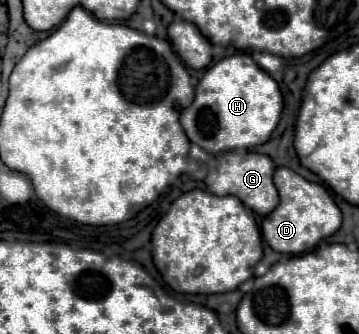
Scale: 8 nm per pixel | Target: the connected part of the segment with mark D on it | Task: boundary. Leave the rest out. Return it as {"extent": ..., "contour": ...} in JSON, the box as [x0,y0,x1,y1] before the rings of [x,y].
{"extent":[261,167,341,255],"contour":[[[277,167],[273,181],[279,191],[279,205],[261,223],[263,237],[271,249],[279,253],[299,255],[311,251],[321,239],[333,235],[341,227],[341,211],[323,185],[309,183],[287,167]]]}

